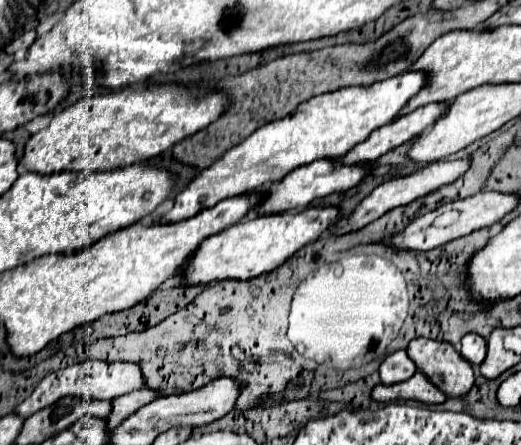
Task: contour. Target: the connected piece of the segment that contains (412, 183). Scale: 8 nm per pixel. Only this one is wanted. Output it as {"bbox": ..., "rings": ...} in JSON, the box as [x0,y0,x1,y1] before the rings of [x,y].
{"bbox":[336,156,472,234],"rings":[[[464,156],[464,158],[458,158],[458,160],[436,160],[436,162],[428,162],[428,164],[424,164],[422,168],[418,168],[418,170],[416,170],[414,174],[410,174],[410,176],[392,178],[392,180],[380,184],[370,196],[366,196],[366,198],[362,200],[362,204],[354,210],[354,214],[348,218],[348,222],[336,230],[336,234],[344,234],[344,232],[358,230],[358,228],[362,228],[362,226],[374,222],[376,218],[380,218],[384,212],[388,212],[388,210],[392,210],[392,208],[396,208],[396,206],[410,204],[412,200],[426,196],[426,194],[432,192],[434,188],[458,180],[464,172],[468,172],[470,164],[472,164],[472,156]]]}

